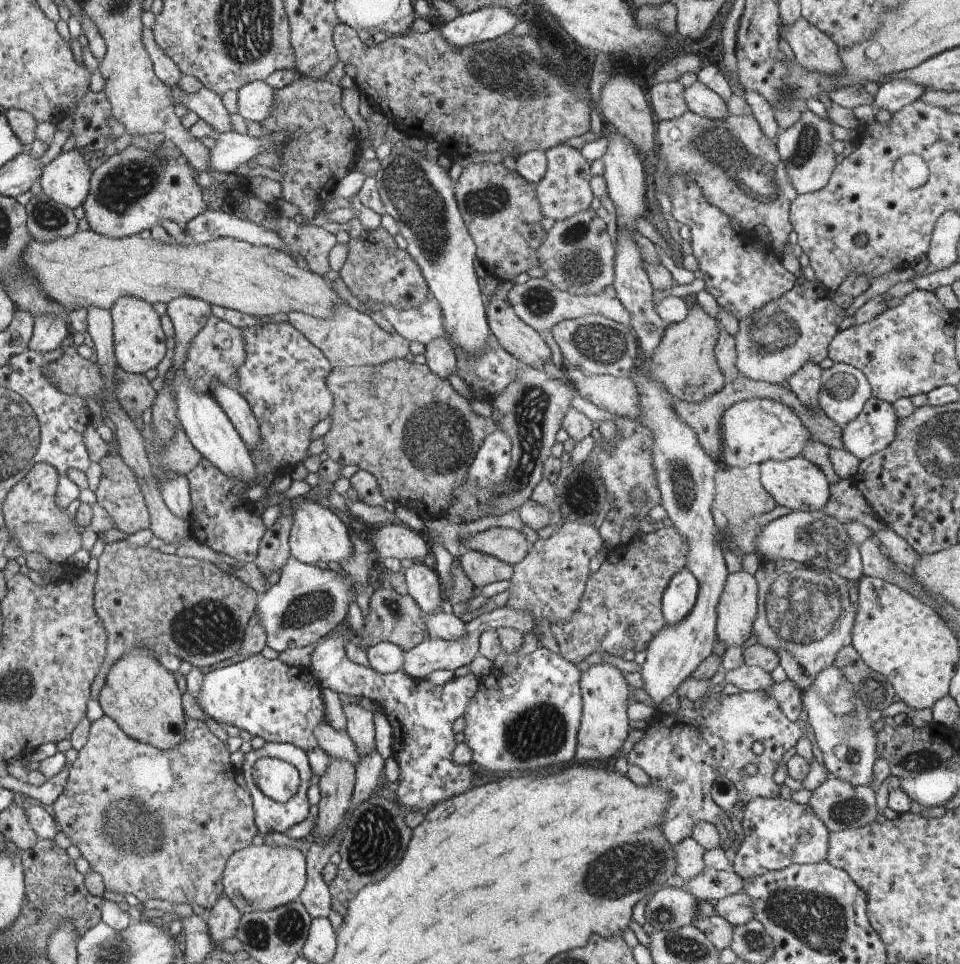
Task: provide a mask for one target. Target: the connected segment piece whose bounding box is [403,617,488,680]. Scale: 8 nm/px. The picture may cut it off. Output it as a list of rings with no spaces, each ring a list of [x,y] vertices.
[[[476,617],[466,624],[466,634],[458,640],[446,641],[428,637],[420,645],[404,651],[403,671],[412,679],[424,679],[434,670],[455,671],[470,665],[479,655],[480,634],[488,626]]]

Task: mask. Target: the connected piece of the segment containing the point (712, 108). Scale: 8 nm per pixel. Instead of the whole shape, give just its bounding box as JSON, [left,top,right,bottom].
[684,81,730,120]

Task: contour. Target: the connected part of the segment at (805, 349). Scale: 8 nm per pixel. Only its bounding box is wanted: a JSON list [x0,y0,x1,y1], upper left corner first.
[735,277,845,385]

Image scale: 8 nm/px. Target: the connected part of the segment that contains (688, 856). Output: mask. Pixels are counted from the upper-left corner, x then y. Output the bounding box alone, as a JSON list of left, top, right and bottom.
[675,837,707,880]

